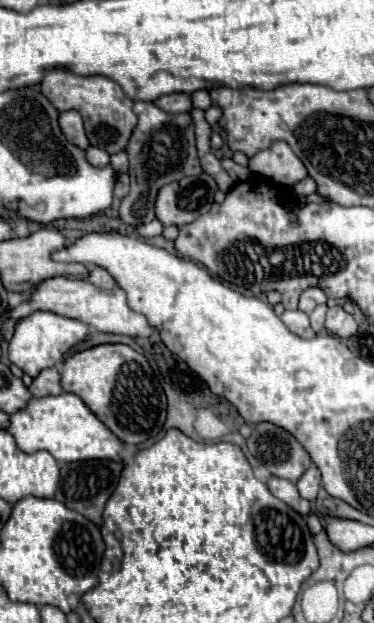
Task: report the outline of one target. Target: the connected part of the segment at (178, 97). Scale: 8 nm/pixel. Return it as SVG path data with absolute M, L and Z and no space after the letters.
M167 94L155 100L157 108L163 108L163 112L189 112L191 110L191 98L187 94Z

